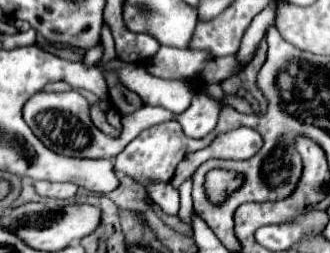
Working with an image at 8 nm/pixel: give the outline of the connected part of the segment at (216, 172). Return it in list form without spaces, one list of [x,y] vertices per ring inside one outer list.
[[[213,169],[207,173],[207,193],[213,203],[223,201],[231,191],[235,191],[241,185],[241,175],[233,171],[223,171],[223,169]]]

